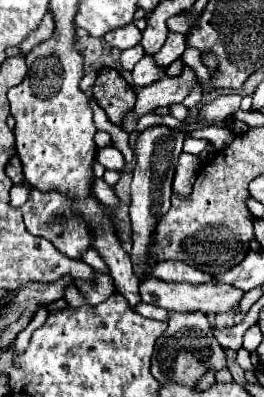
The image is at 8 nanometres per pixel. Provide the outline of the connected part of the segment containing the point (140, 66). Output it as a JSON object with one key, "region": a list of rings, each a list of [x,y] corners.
{"region":[[[145,53],[145,55],[141,57],[141,61],[135,65],[135,69],[131,71],[133,81],[135,81],[137,85],[141,85],[141,87],[155,83],[155,81],[161,79],[165,73],[167,73],[167,67],[157,65],[157,63],[153,61],[153,55],[149,55],[149,53]]]}

